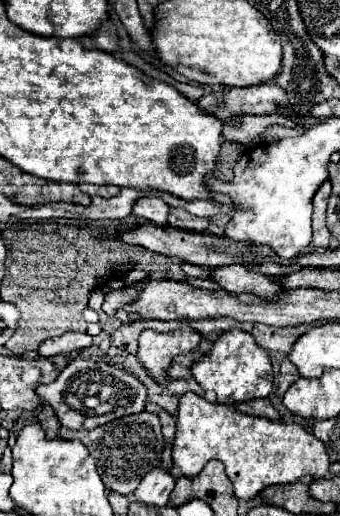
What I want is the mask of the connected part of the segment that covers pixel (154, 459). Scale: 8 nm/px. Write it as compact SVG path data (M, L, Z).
M138 412L130 416L116 418L96 430L68 430L60 428L60 438L80 440L92 454L98 466L98 474L108 490L118 494L132 494L140 484L142 476L160 466L160 454L164 450L164 436L160 418L152 412Z

